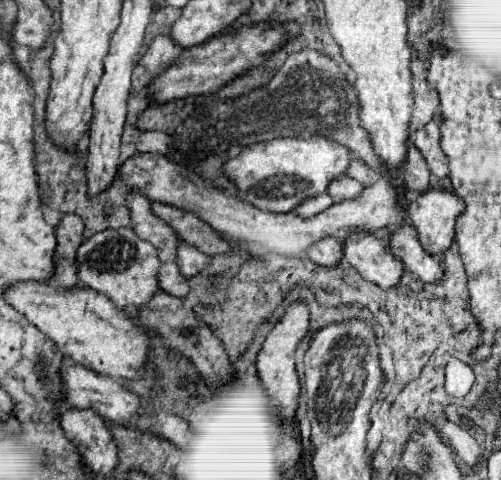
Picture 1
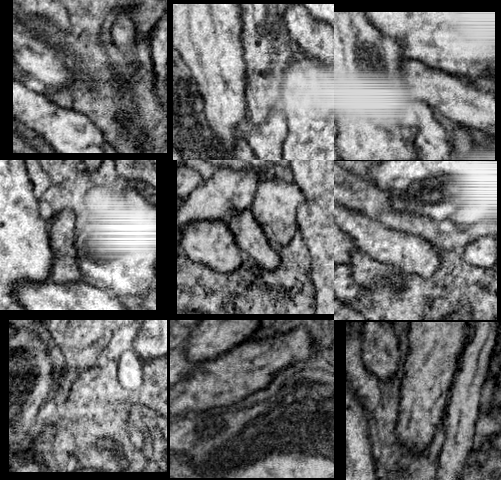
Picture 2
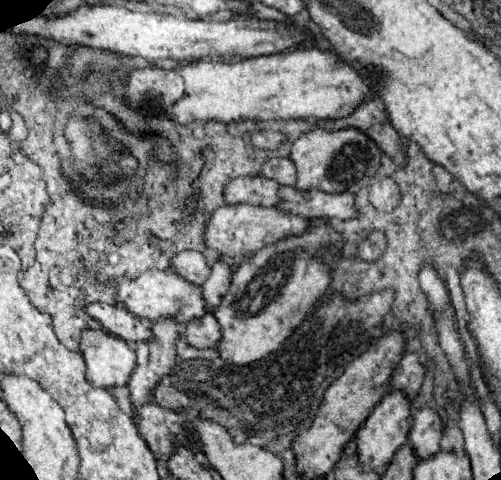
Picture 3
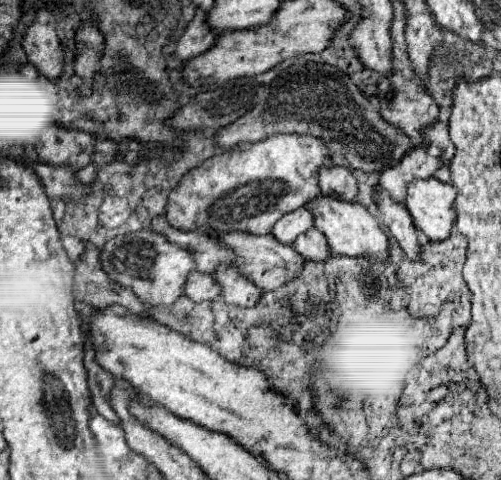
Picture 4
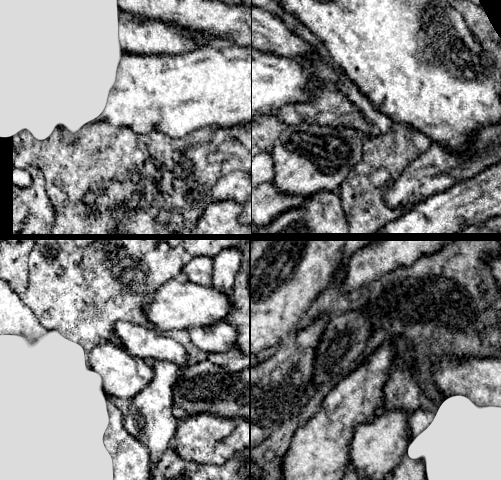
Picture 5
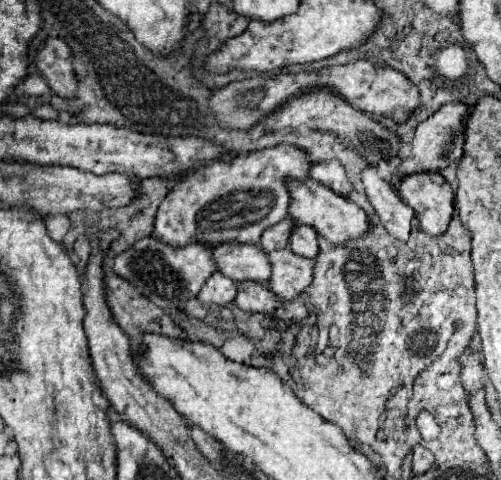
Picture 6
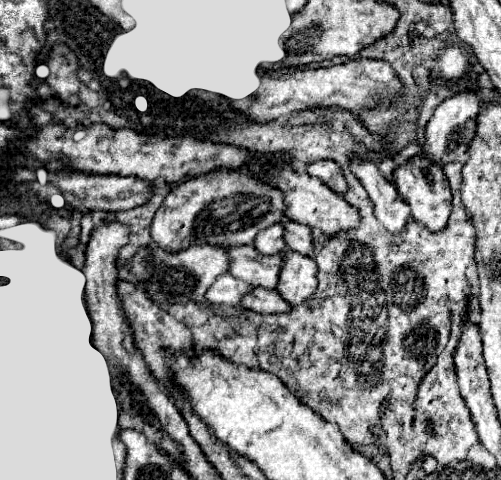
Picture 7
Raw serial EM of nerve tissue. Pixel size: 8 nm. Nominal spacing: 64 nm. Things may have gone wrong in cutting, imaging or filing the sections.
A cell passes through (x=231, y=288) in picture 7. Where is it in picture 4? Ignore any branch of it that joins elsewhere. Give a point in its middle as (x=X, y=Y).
(x=203, y=288)

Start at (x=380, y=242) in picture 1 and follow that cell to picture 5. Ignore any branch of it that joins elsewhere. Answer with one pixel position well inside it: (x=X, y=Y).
(x=181, y=305)

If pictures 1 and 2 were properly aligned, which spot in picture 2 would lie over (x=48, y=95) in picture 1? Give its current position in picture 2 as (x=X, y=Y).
(x=393, y=417)

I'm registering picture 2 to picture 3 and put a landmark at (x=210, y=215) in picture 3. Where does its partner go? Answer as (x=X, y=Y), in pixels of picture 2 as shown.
(x=436, y=283)

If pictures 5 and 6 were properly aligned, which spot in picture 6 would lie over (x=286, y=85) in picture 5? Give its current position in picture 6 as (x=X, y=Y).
(x=139, y=343)

